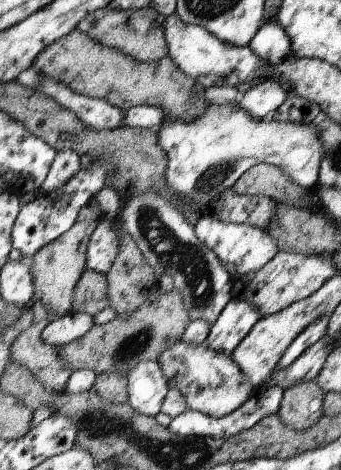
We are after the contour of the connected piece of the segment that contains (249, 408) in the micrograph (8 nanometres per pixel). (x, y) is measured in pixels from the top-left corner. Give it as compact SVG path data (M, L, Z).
M282 388L255 389L252 396L246 400L246 404L242 404L238 410L234 410L232 414L223 416L222 418L214 418L206 416L203 412L186 409L184 414L176 416L168 426L170 432L181 437L193 437L195 439L225 439L239 435L240 432L250 430L252 426L256 426L266 416L272 416L280 410L281 400L283 397Z

